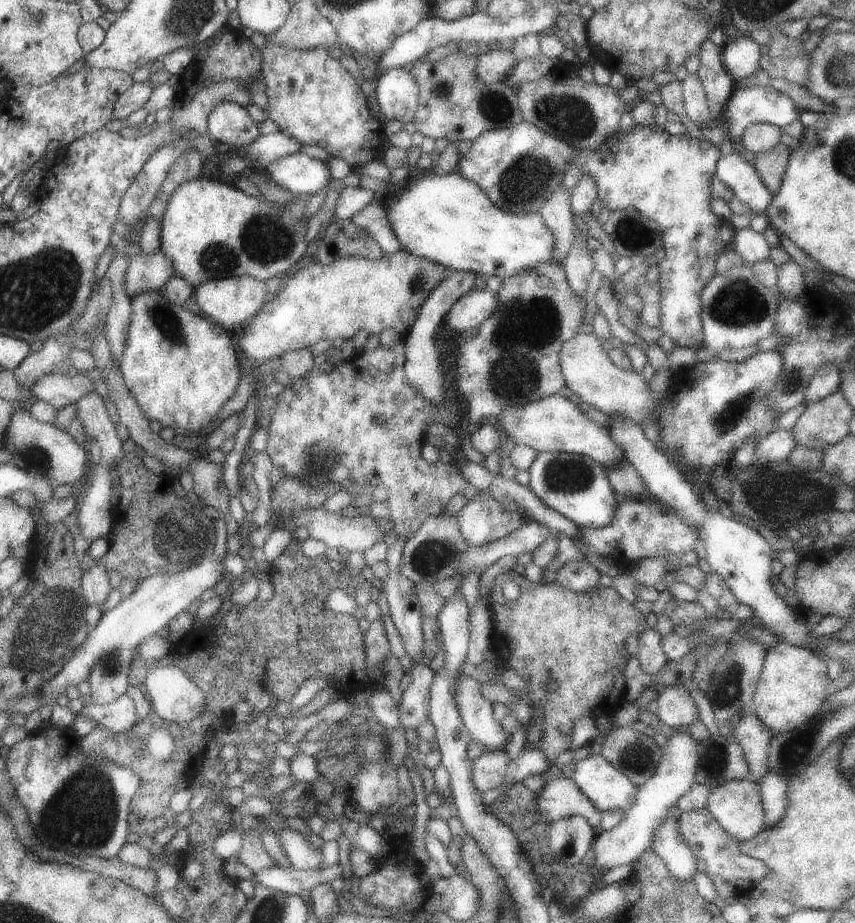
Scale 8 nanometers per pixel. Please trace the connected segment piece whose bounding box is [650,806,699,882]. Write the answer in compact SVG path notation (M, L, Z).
M676 806L670 810L666 820L656 828L650 849L662 858L678 880L693 882L694 876L699 872L698 859L678 830L680 813Z

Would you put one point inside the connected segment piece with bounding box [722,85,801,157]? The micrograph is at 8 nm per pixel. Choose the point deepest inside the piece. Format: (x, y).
(758, 104)

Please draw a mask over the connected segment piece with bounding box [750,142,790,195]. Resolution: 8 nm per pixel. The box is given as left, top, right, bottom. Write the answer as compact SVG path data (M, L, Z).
M784 143L778 144L778 150L772 149L770 152L758 153L750 156L750 159L759 171L760 178L763 179L764 186L776 195L783 186L783 176L787 169L788 156L790 150Z

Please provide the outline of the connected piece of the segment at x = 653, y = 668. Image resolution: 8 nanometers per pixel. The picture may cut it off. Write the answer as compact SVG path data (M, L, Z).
M648 627L640 636L636 659L640 663L641 670L651 679L666 665L668 660L662 648L662 638L655 629Z

